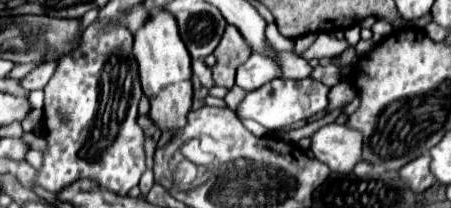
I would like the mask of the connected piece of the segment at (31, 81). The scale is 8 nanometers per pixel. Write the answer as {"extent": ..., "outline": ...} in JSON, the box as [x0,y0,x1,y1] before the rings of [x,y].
{"extent":[21,60,59,92],"outline":[[[49,60],[49,62],[43,62],[39,68],[35,68],[33,72],[29,72],[29,74],[27,74],[27,76],[21,80],[23,88],[25,88],[27,92],[45,88],[45,86],[47,86],[47,82],[51,80],[51,76],[53,76],[53,72],[55,72],[57,64],[59,64],[57,60]]]}

